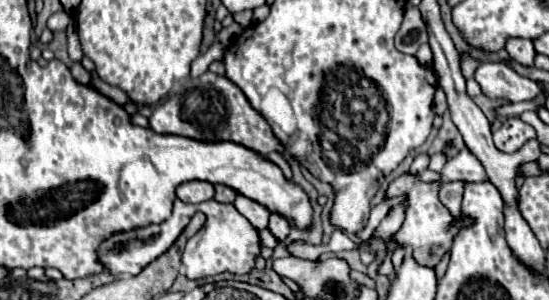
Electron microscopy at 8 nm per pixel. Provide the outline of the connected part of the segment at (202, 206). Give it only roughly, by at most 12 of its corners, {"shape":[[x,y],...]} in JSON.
{"shape":[[199,203],[207,221],[183,251],[185,275],[245,275],[257,229],[229,203]]}

